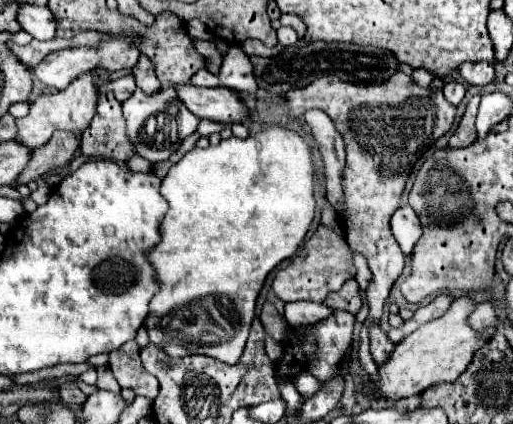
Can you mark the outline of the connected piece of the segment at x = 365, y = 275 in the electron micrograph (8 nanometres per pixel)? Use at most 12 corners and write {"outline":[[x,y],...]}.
{"outline":[[359,253],[355,255],[357,279],[361,290],[366,291],[371,283],[372,273],[367,261]]}

